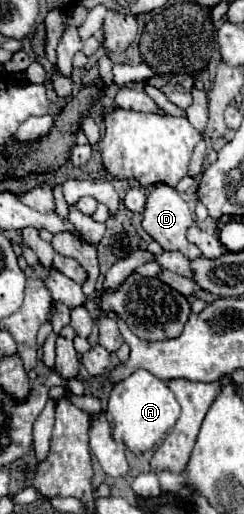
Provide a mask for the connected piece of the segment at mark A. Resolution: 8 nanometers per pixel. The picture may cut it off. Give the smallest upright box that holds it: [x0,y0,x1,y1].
[107,370,181,454]

